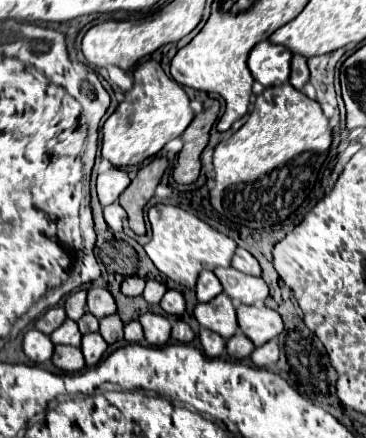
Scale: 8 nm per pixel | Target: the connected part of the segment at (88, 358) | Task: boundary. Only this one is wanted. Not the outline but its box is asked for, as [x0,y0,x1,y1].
[81,332,107,366]

